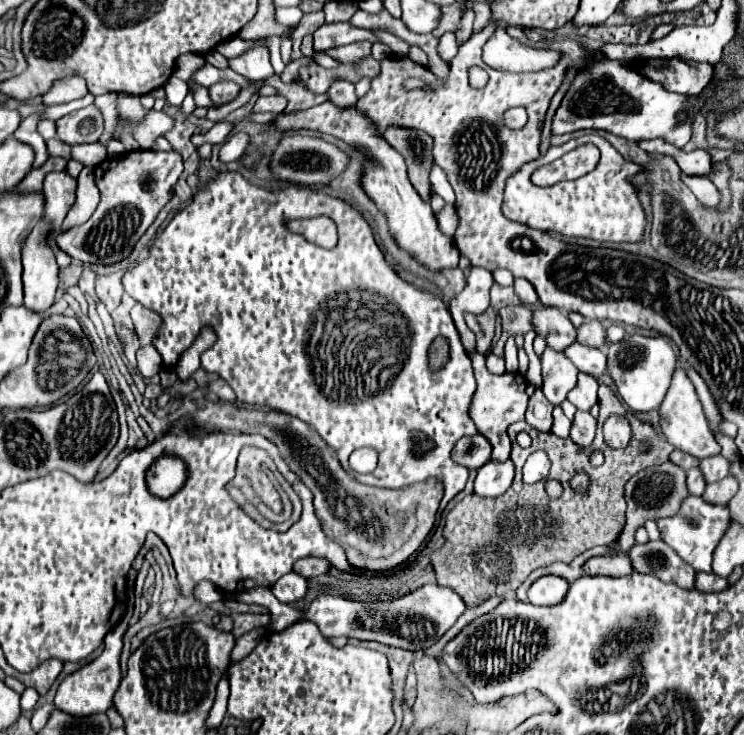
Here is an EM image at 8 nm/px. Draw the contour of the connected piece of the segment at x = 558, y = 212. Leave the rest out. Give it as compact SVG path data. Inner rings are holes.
M588 134L578 140L570 140L562 146L550 146L550 150L518 168L508 180L506 180L506 192L504 192L504 204L502 212L508 220L526 224L530 228L542 230L542 232L558 232L562 236L582 236L590 240L600 242L638 242L644 232L644 210L638 200L636 188L628 182L630 176L638 174L638 166L632 162L626 162L610 142L600 138L598 134ZM592 142L600 148L600 162L596 164L596 174L586 174L572 182L558 182L552 188L538 188L530 182L530 174L542 166L548 164L566 152L574 150L580 144Z

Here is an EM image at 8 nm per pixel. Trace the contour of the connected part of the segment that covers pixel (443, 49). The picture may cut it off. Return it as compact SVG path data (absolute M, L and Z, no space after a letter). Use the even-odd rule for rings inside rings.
M452 32L444 34L444 36L440 38L440 44L438 44L438 52L442 54L440 58L442 58L442 60L446 60L446 62L450 62L450 60L454 58L456 50L458 50L458 42L456 42L456 36L454 36Z

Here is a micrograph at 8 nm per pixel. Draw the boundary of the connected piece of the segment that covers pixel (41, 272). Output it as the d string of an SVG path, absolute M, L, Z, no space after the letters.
M38 222L22 246L24 306L38 314L54 304L58 288L58 264L52 244L46 244L46 232L50 224Z

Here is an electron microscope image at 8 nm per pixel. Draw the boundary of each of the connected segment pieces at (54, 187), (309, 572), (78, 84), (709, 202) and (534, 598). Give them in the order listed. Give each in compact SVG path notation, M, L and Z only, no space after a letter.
M50 172L44 178L44 198L46 198L46 214L44 220L52 222L58 230L64 216L74 204L76 196L76 178L72 178L68 172Z
M302 558L294 564L294 572L304 578L314 578L328 572L328 562L324 558Z
M66 76L52 84L52 88L42 96L42 103L46 106L64 104L76 98L82 98L82 94L88 94L88 88L82 76Z
M682 174L682 182L692 188L692 192L696 194L696 198L702 204L706 204L708 208L718 208L720 192L716 190L716 186L706 176L686 176L686 174Z
M542 576L528 588L528 602L534 606L556 606L566 598L568 582L558 576Z

